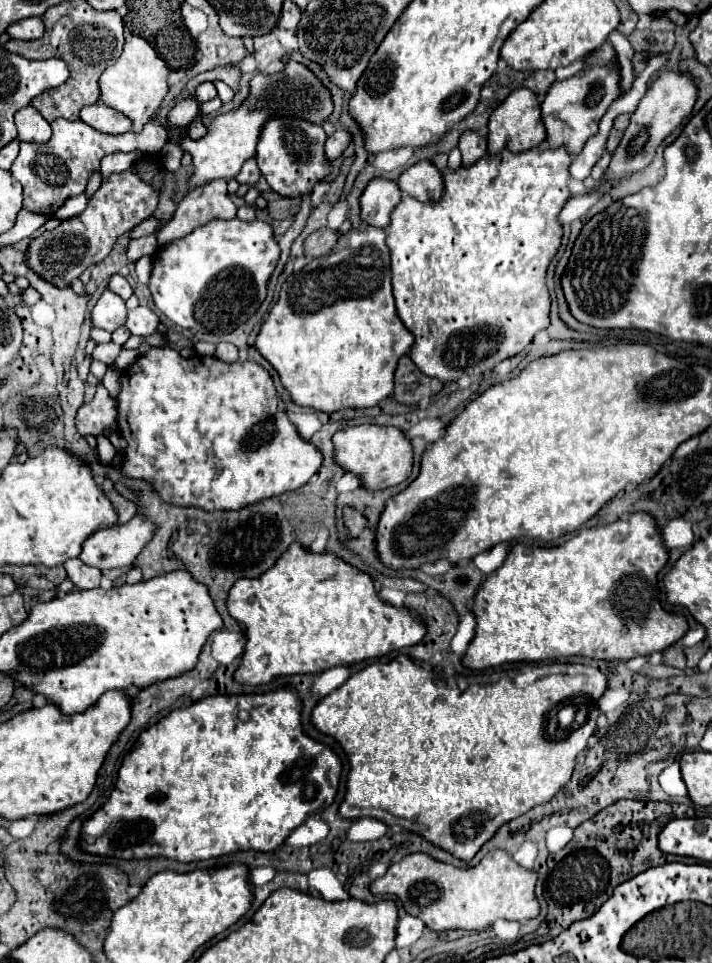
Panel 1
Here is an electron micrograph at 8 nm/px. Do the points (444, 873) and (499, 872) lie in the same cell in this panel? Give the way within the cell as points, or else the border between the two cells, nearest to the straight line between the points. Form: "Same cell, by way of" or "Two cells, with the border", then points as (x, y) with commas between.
Same cell, by way of (471, 888)

